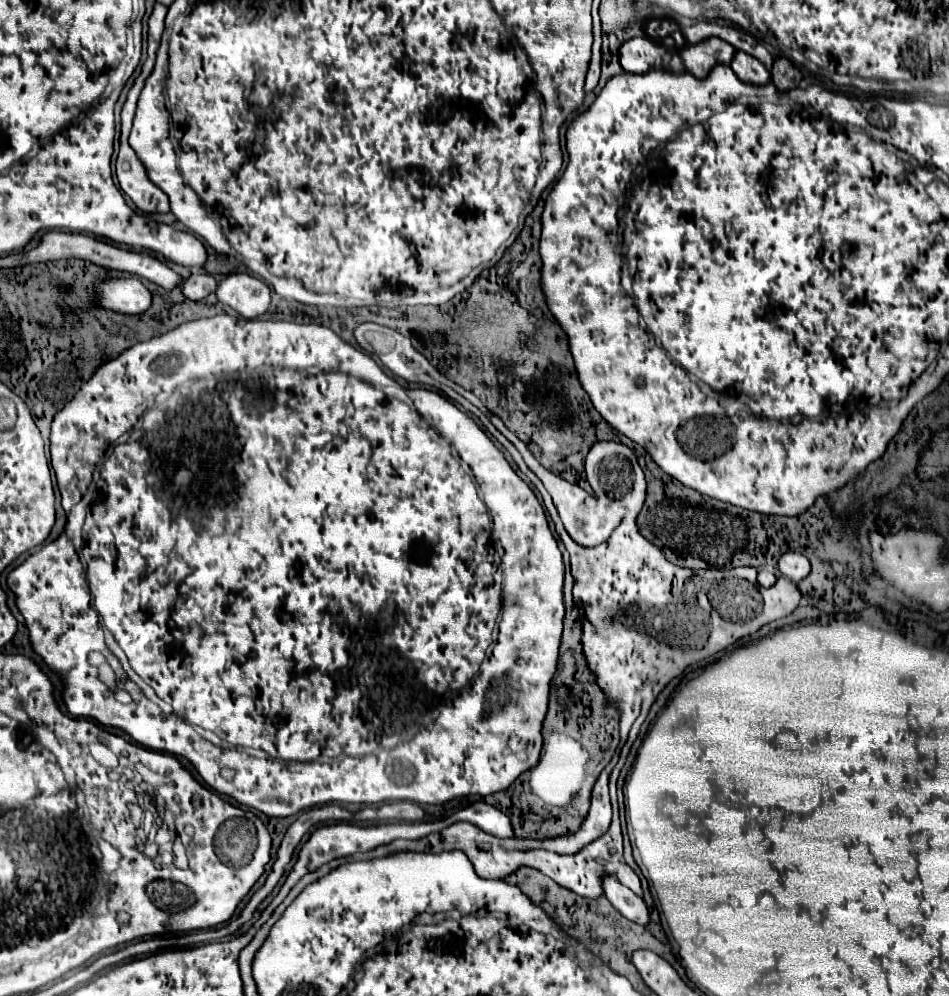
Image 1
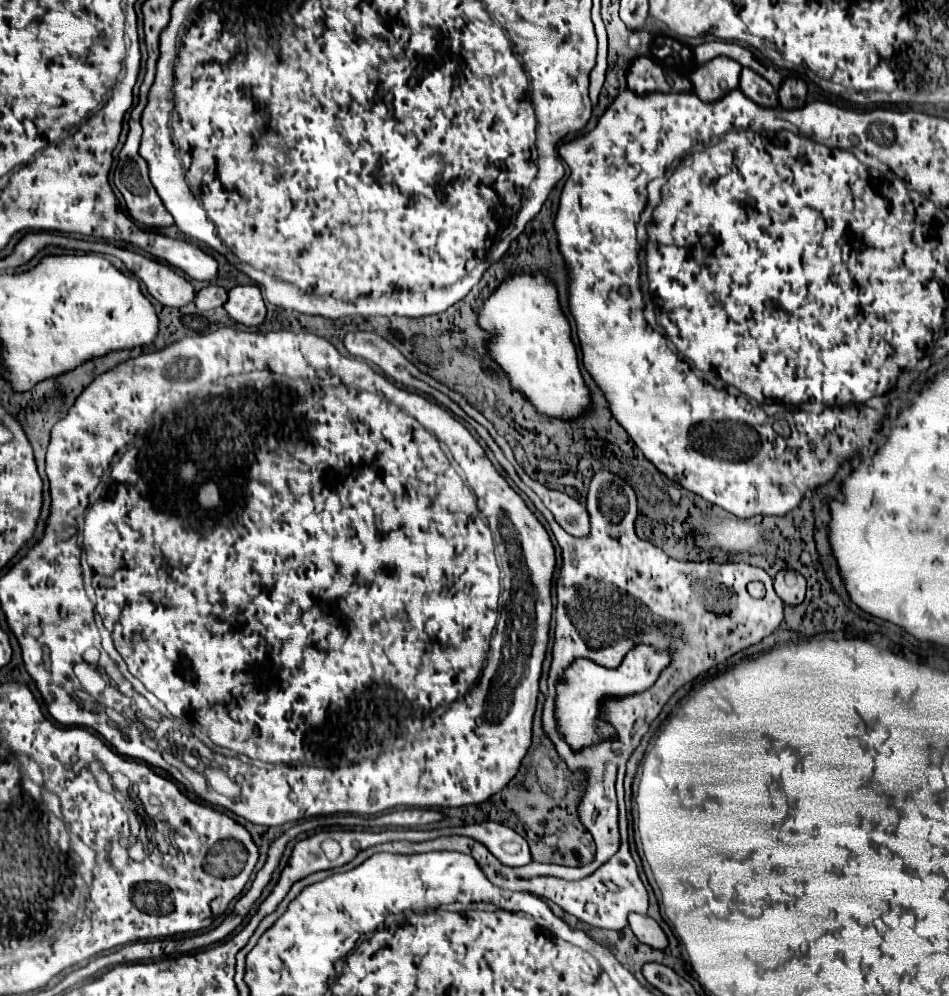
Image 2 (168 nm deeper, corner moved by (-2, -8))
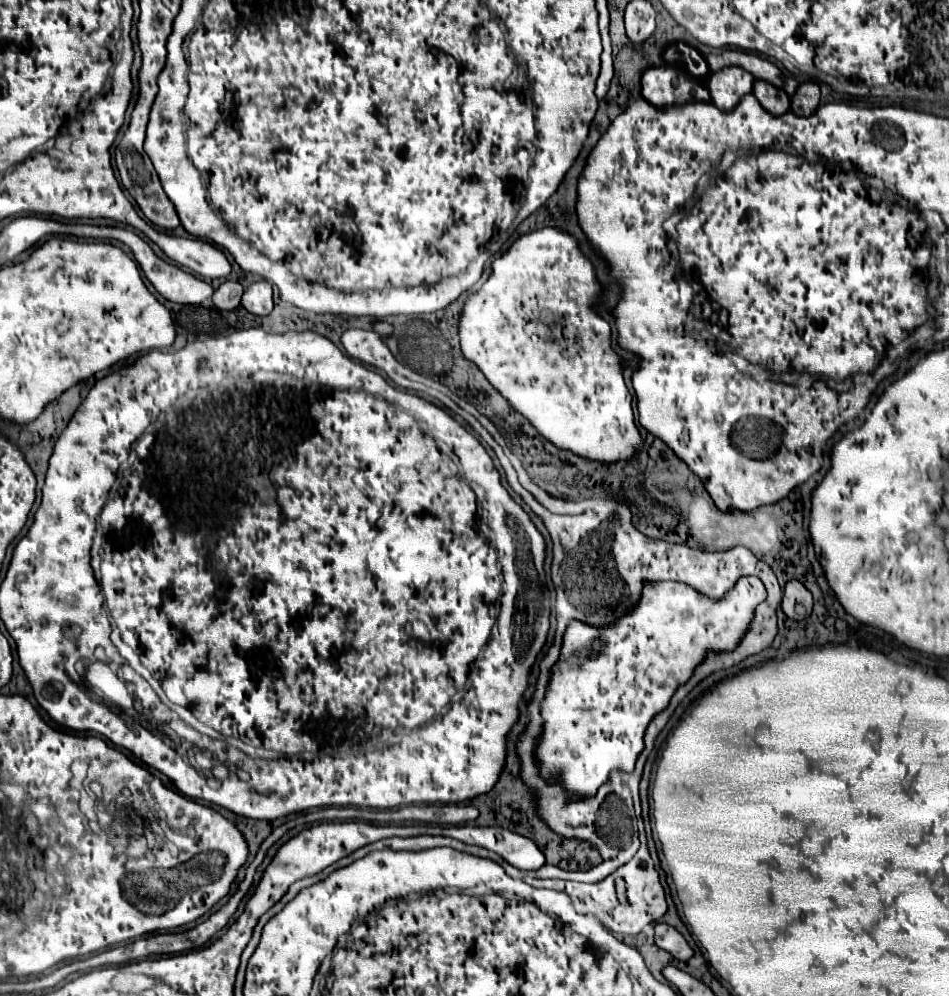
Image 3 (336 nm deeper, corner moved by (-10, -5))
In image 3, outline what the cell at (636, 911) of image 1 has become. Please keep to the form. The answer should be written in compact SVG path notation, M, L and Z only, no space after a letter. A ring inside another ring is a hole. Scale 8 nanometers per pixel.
M655 923L653 937L655 937L655 945L657 947L669 951L679 961L687 961L693 955L693 951L687 945L685 937L675 927L671 927L667 923Z

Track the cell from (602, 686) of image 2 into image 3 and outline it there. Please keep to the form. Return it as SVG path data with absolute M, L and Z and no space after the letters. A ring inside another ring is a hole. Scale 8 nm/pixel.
M743 577L719 601L699 597L689 585L683 583L647 583L641 601L619 621L607 629L595 629L579 621L571 621L561 657L553 667L549 691L541 705L545 729L537 747L537 761L541 777L549 783L561 781L575 797L595 795L607 781L613 769L633 771L637 755L643 751L643 733L659 711L663 711L679 685L683 685L693 669L705 659L705 651L731 651L741 641L749 627L753 609L765 601L767 589L759 577Z

